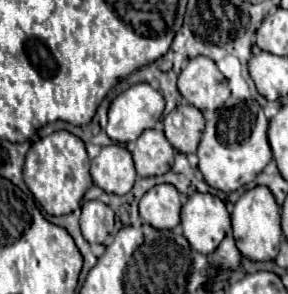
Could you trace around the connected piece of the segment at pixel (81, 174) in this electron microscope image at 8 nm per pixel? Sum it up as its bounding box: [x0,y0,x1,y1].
[24,130,92,216]

